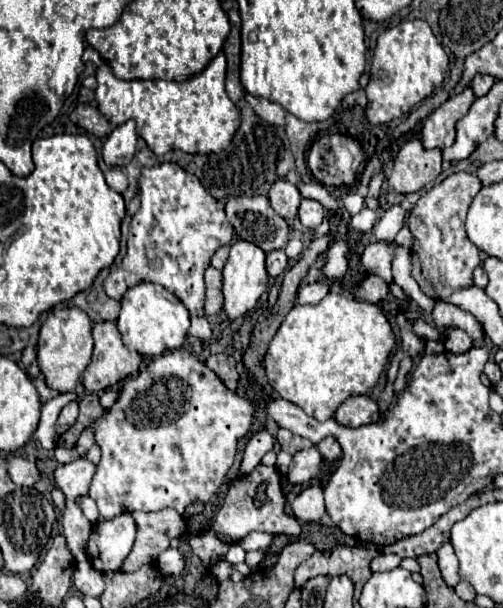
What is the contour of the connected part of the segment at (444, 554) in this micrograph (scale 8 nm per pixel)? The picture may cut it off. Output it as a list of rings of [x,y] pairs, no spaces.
[[[450,545],[446,547],[440,547],[436,552],[438,556],[438,567],[442,571],[442,577],[444,581],[450,585],[450,587],[456,587],[460,577],[458,577],[458,559],[456,559],[456,553]]]

